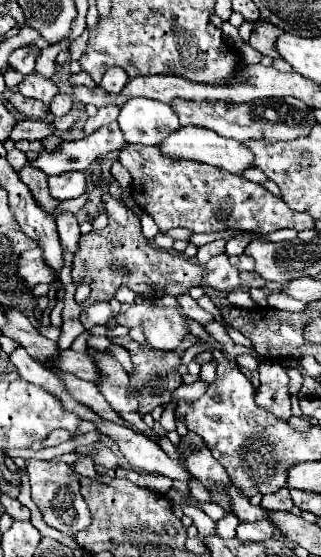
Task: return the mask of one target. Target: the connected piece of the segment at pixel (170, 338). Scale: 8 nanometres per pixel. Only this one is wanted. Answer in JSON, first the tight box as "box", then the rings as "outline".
{"box":[117,302,189,350],"outline":[[[153,302],[133,304],[127,314],[119,314],[117,322],[129,328],[143,326],[145,338],[153,348],[171,350],[189,334],[179,308],[159,308]]]}

